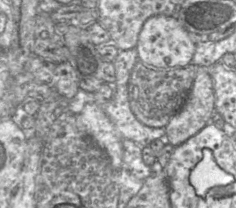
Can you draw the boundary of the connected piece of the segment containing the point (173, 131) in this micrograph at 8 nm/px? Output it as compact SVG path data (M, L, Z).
M197 68L194 84L184 105L165 127L165 141L174 147L181 145L211 123L216 112L214 83L208 68Z

